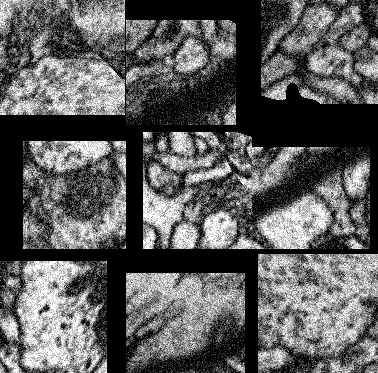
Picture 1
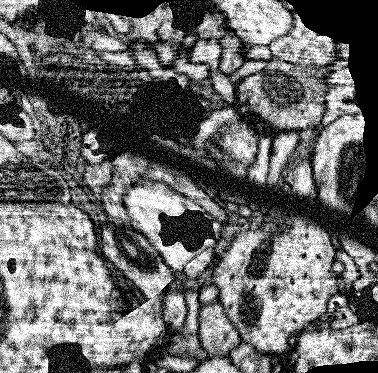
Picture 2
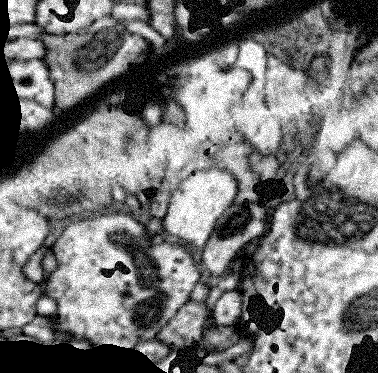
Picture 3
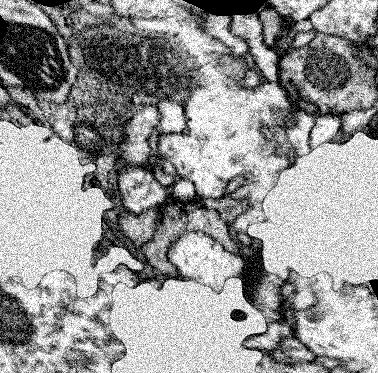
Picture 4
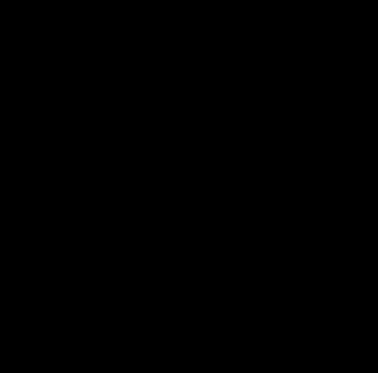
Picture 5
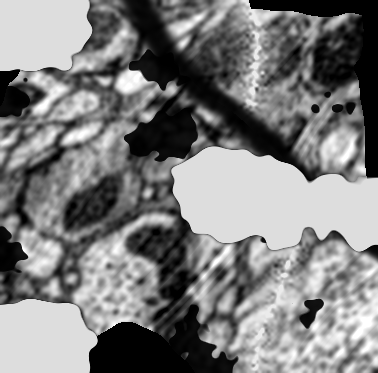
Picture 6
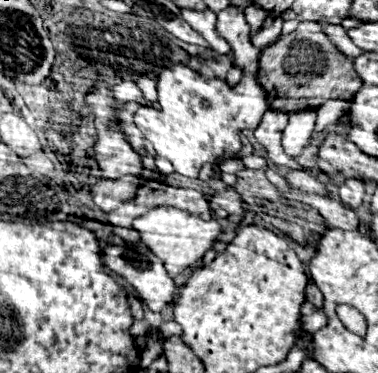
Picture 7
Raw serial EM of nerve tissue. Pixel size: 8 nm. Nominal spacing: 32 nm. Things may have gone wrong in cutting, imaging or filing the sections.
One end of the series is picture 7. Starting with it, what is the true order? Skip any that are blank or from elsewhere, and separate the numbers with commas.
7, 4, 2, 3, 6, 1

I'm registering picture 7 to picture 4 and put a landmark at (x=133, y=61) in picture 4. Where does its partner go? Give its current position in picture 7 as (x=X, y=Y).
(x=106, y=41)

